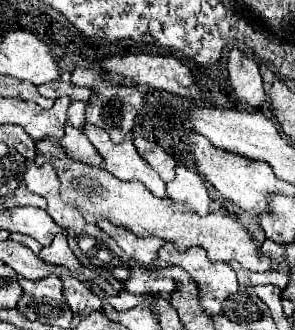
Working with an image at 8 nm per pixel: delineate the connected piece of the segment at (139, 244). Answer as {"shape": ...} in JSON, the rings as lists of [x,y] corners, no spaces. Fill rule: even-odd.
{"shape":[[[109,224],[109,236],[143,266],[151,266],[151,262],[155,262],[157,258],[157,250],[165,244],[165,240],[161,238],[133,236],[129,230],[117,228],[115,224]]]}

